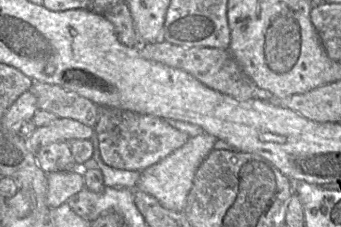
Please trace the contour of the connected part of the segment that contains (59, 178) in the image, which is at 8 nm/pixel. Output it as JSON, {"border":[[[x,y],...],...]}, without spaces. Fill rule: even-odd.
{"border":[[[82,169],[47,173],[47,205],[52,209],[66,203],[85,187]]]}

